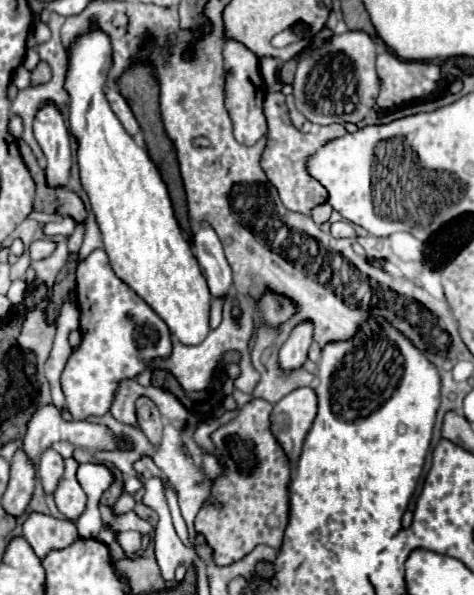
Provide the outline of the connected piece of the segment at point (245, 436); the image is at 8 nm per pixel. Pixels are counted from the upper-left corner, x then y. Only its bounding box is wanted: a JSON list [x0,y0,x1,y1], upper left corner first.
[196,399,290,565]

